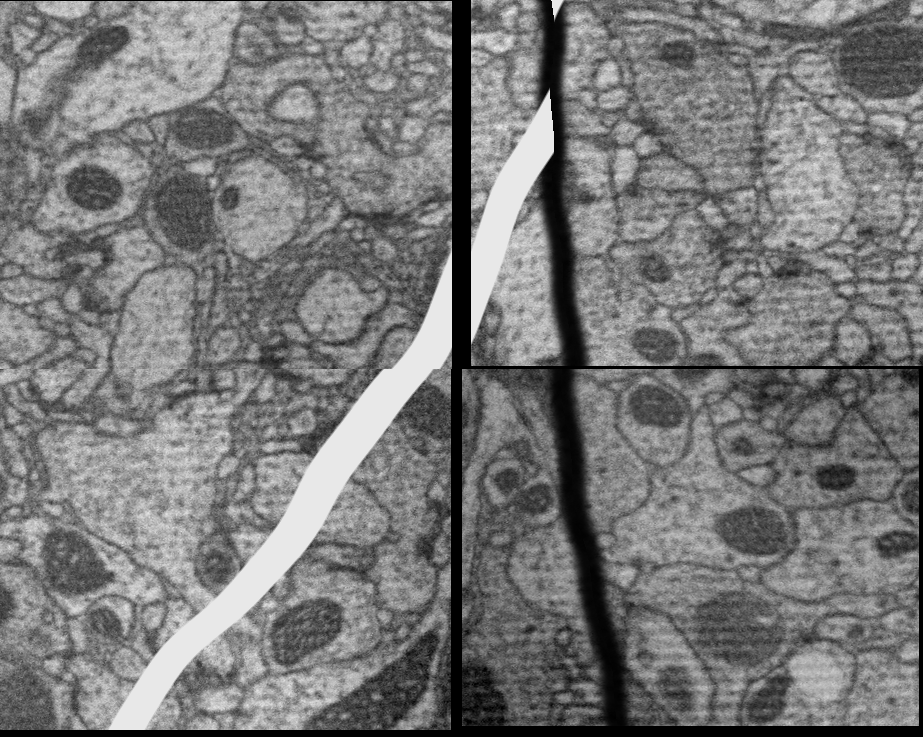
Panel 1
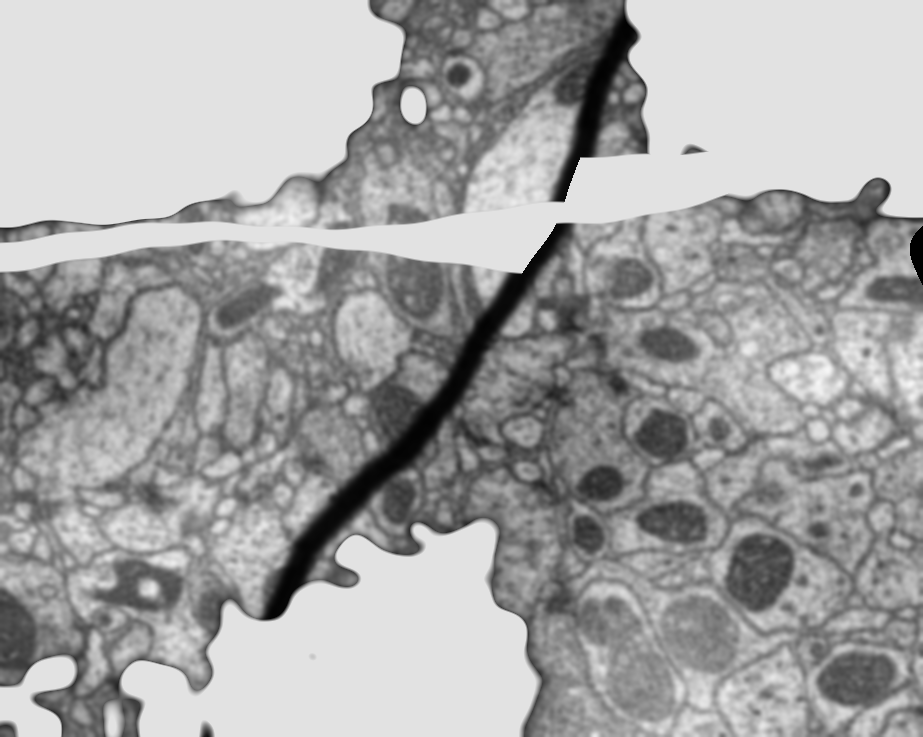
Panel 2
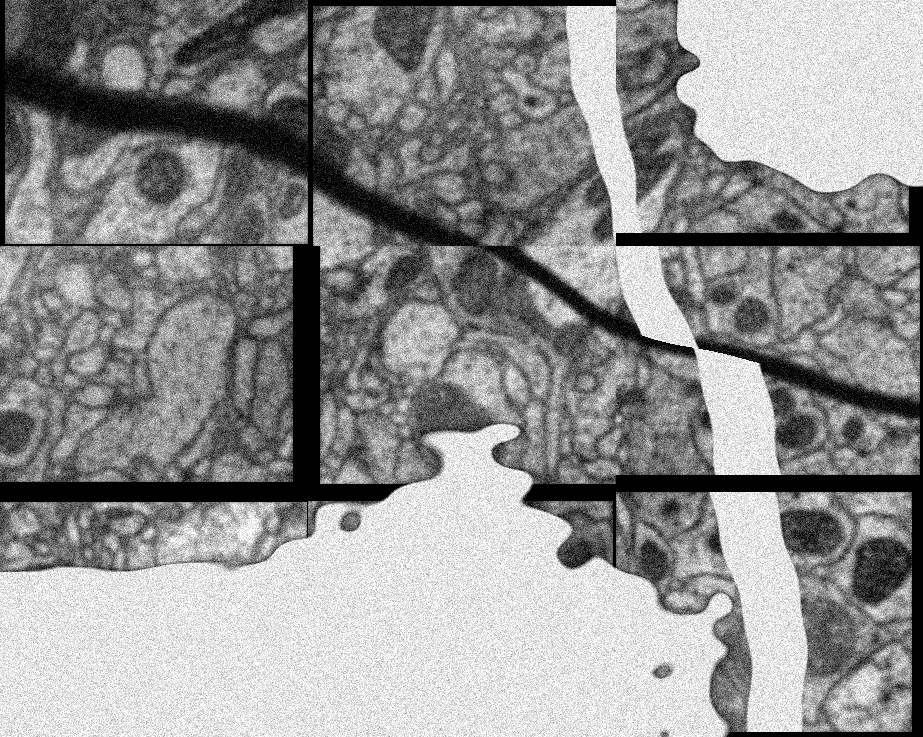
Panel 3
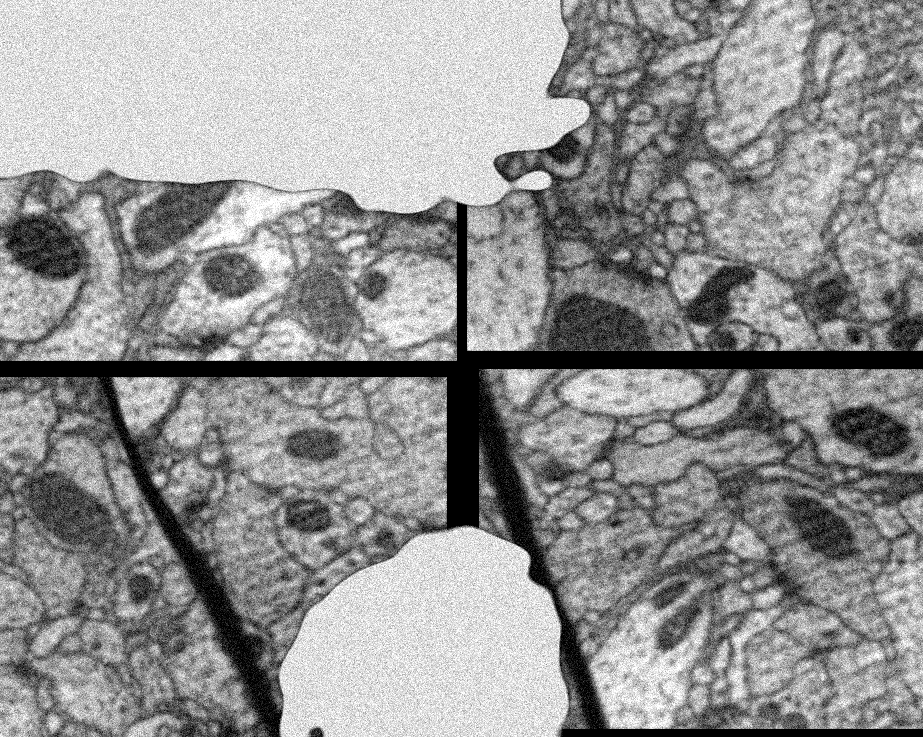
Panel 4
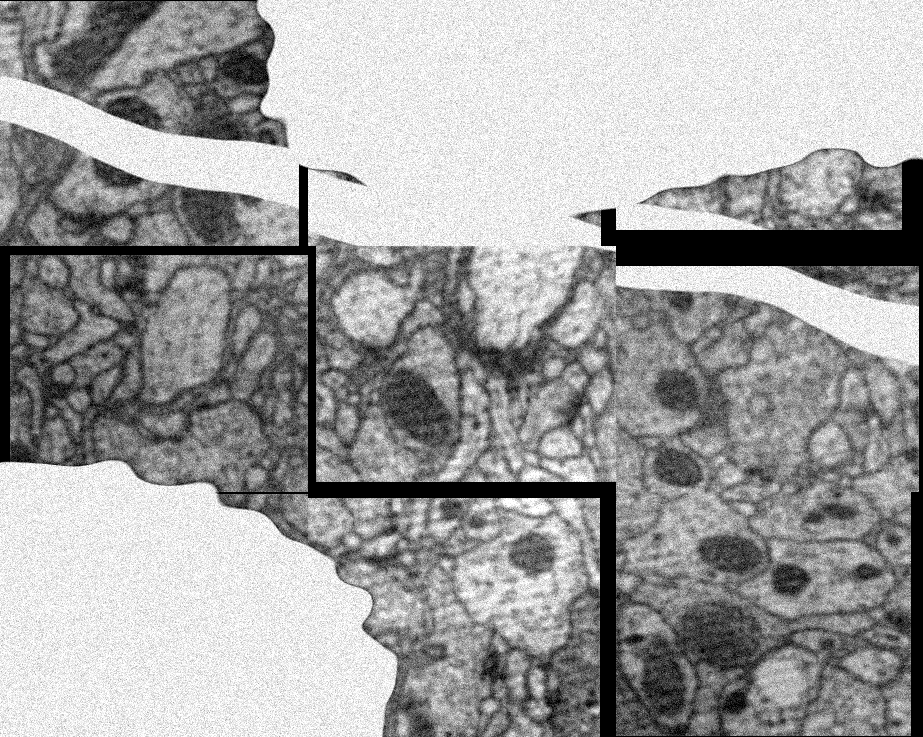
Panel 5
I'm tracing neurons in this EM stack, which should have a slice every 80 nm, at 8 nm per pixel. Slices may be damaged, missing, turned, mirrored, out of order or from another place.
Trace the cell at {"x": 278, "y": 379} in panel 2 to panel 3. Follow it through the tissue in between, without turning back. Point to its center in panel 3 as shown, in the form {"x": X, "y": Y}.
{"x": 328, "y": 425}

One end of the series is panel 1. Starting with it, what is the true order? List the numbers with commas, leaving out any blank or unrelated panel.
1, 5, 4, 3, 2

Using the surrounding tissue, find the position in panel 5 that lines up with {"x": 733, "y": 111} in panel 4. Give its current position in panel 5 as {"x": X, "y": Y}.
{"x": 152, "y": 382}

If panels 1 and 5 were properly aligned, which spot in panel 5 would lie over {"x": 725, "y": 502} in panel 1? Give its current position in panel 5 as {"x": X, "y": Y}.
{"x": 717, "y": 531}

